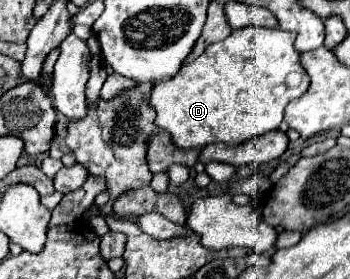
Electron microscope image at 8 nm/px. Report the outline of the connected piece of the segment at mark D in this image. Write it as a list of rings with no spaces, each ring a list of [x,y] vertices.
[[[246,27],[232,31],[224,41],[208,45],[206,51],[190,65],[184,65],[174,79],[158,83],[152,89],[150,105],[156,109],[156,125],[166,129],[180,149],[206,147],[210,143],[238,145],[278,129],[286,103],[300,97],[310,85],[310,77],[300,63],[300,53],[294,49],[294,39],[296,35],[292,31],[278,27]]]

